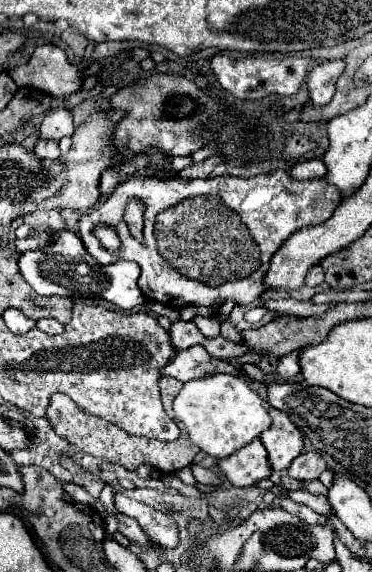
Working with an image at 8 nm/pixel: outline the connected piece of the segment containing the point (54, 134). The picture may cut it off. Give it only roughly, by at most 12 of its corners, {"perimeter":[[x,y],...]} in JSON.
{"perimeter":[[56,107],[42,119],[36,137],[74,133],[72,111]]}

